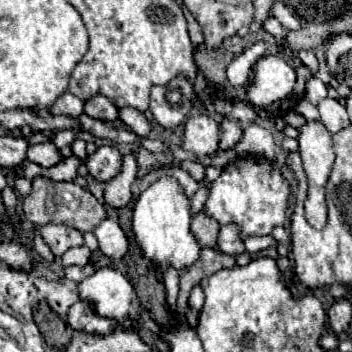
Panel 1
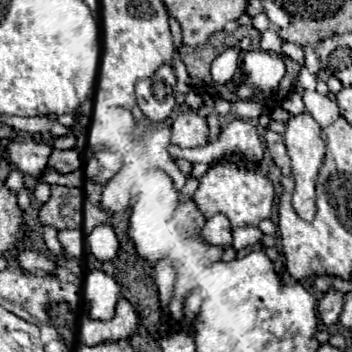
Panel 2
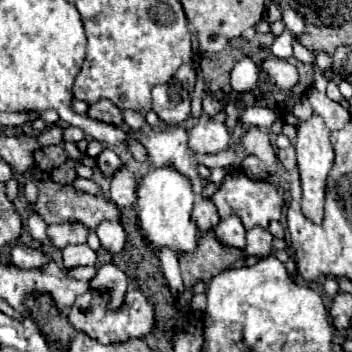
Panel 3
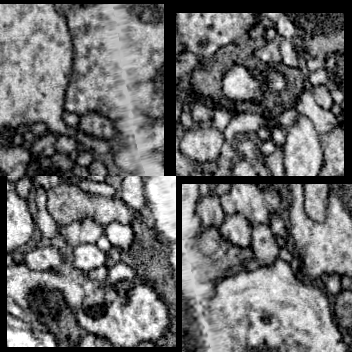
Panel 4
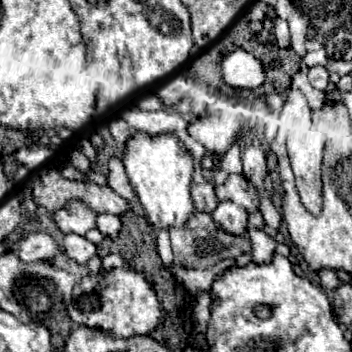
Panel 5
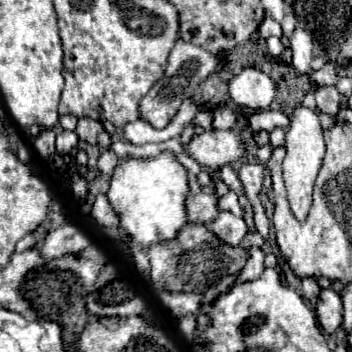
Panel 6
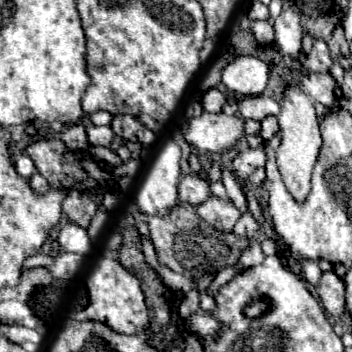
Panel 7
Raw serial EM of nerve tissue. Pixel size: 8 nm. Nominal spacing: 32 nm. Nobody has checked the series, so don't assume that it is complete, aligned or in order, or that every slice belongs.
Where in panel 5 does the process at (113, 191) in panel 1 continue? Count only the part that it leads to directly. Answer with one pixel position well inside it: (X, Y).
(118, 180)

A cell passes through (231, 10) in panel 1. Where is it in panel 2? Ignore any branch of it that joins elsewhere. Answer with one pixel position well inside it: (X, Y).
(201, 15)

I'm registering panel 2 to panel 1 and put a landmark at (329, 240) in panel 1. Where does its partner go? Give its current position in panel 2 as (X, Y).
(319, 235)

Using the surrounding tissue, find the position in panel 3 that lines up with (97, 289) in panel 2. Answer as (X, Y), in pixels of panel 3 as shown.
(108, 284)

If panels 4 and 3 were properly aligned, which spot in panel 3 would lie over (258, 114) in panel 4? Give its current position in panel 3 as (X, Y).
(268, 108)

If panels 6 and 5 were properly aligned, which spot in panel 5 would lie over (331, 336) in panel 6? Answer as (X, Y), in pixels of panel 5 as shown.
(348, 326)

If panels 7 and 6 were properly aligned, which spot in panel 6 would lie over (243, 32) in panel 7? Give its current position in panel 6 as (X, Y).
(255, 45)

